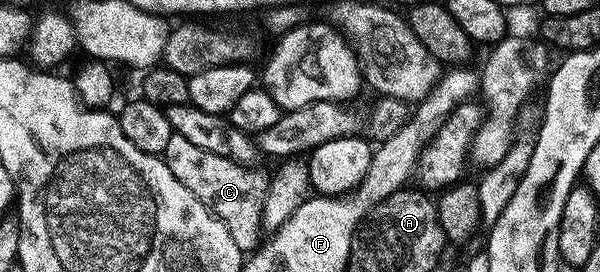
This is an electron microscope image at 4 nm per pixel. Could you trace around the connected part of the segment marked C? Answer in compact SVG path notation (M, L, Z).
M172 135L168 138L168 146L164 153L168 170L176 174L176 178L200 202L204 202L206 209L218 220L224 222L228 234L232 234L232 242L244 254L250 254L259 247L258 232L263 231L262 211L267 187L267 177L254 172L253 167L237 164L228 158L220 158L220 154L208 154L208 150L200 150L188 142L188 138Z

